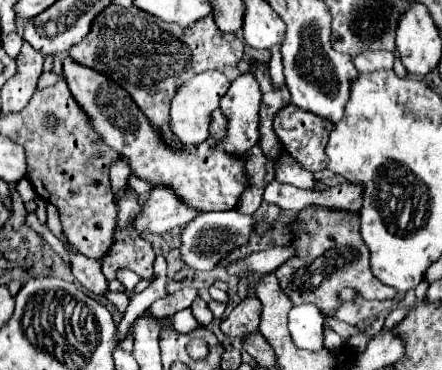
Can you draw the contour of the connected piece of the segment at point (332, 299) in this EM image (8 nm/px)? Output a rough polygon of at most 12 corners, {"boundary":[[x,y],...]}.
{"boundary":[[312,206],[288,224],[276,276],[292,304],[324,316],[352,288],[394,300],[378,282],[358,212]]}

